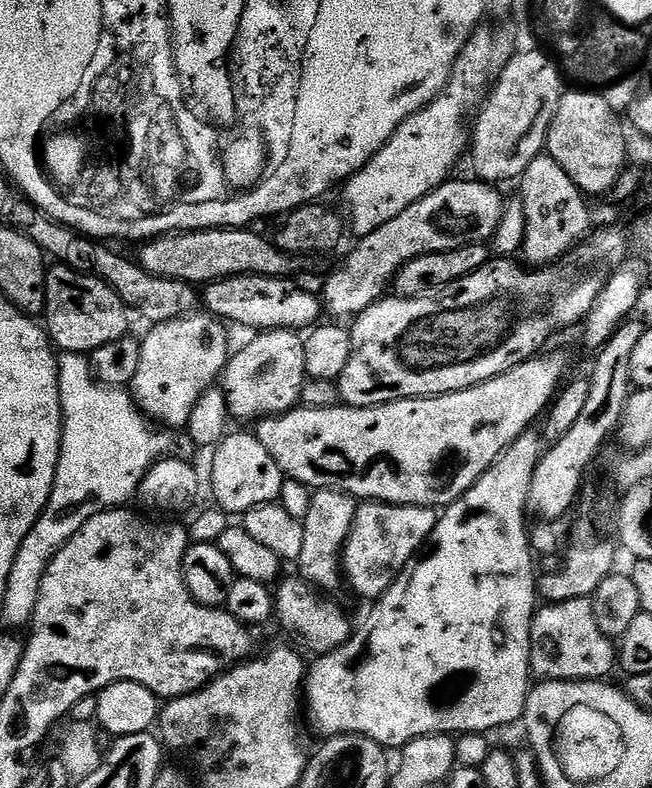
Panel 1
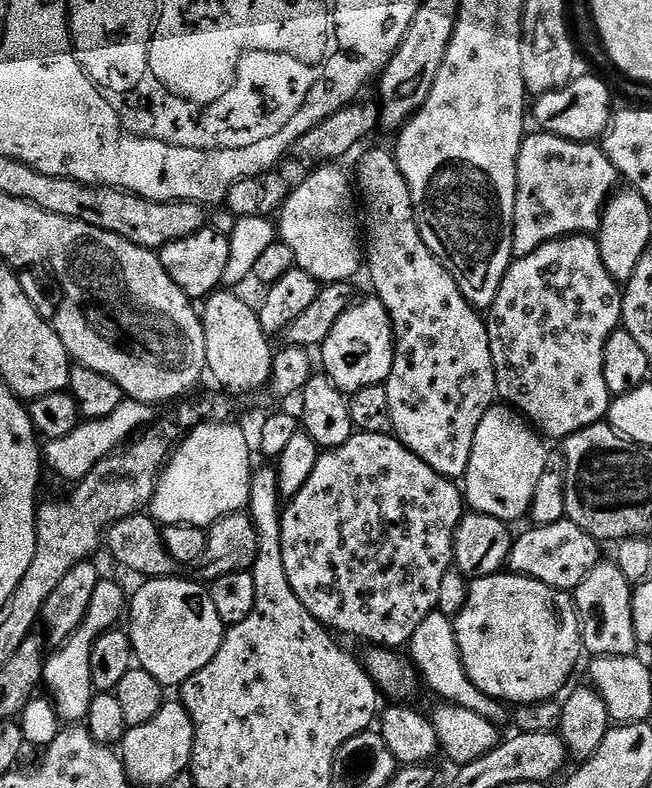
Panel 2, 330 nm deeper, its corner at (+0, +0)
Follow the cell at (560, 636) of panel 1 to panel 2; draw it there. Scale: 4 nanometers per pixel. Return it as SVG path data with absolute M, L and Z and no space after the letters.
M504 575L473 579L468 584L468 597L465 598L460 613L454 616L460 662L472 685L493 700L509 700L512 706L543 704L569 687L568 679L571 678L580 656L582 657L580 619L576 617L576 605L569 593L561 592L558 588L531 580L529 576Z

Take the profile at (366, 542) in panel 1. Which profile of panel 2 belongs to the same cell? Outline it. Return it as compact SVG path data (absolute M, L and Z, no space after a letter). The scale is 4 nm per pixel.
M356 432L344 445L321 451L313 473L306 479L305 485L296 496L287 501L283 509L280 525L282 526L282 562L286 566L286 578L294 586L294 594L310 610L316 621L333 633L341 632L344 636L353 636L356 640L365 640L365 645L381 648L403 649L409 643L419 624L427 615L437 611L440 591L444 588L444 575L448 567L453 567L453 544L456 530L466 515L466 501L461 489L453 481L440 476L418 454L414 454L405 444L401 444L395 435L383 432Z

